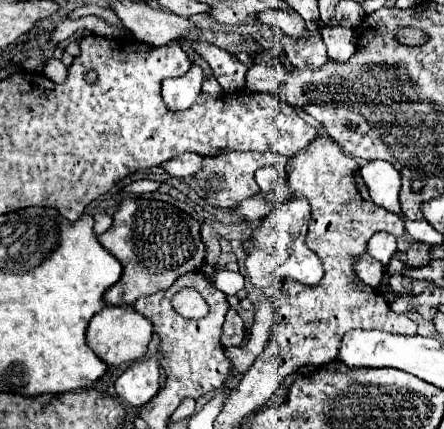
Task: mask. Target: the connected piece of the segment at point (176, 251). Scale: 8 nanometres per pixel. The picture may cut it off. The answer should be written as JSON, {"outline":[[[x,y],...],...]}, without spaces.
{"outline":[[[124,198],[114,212],[112,226],[98,236],[100,244],[112,252],[124,272],[122,278],[104,294],[106,304],[132,304],[140,296],[166,290],[176,278],[194,272],[204,264],[206,244],[200,236],[200,222],[180,208],[146,198]]]}

